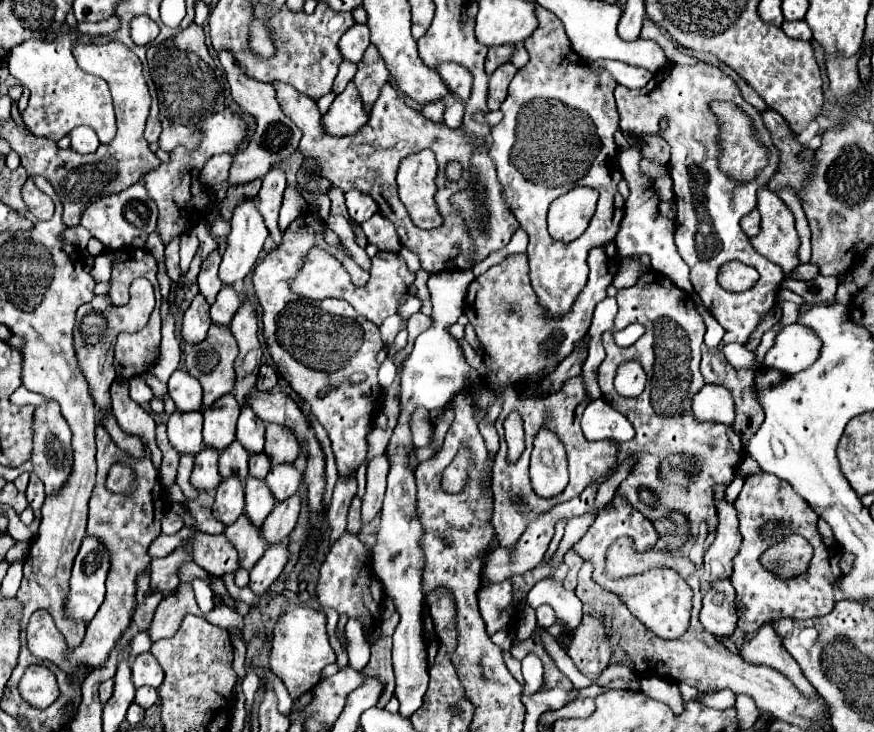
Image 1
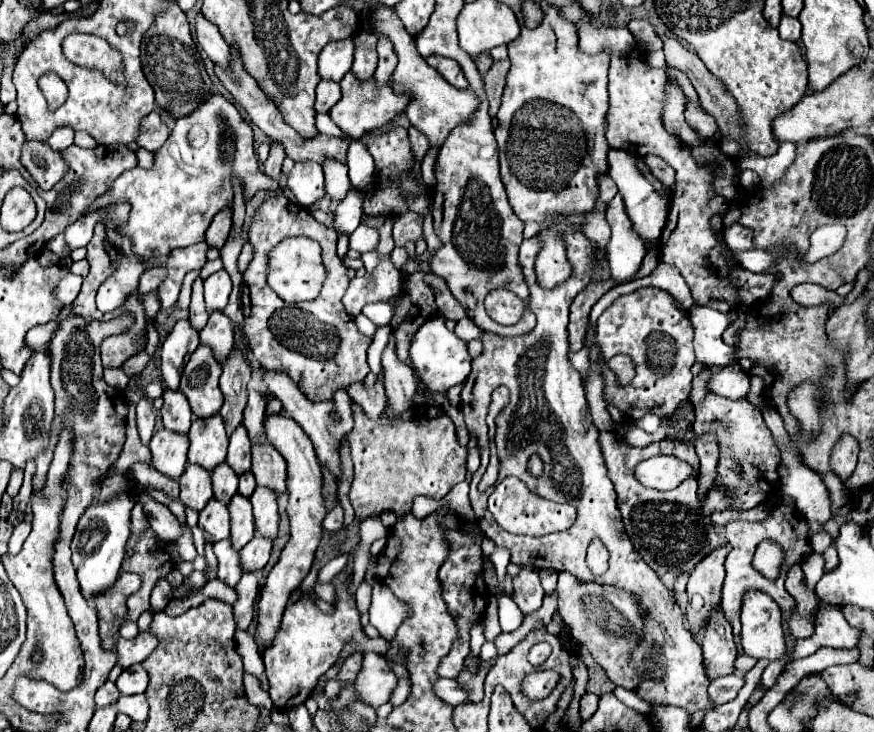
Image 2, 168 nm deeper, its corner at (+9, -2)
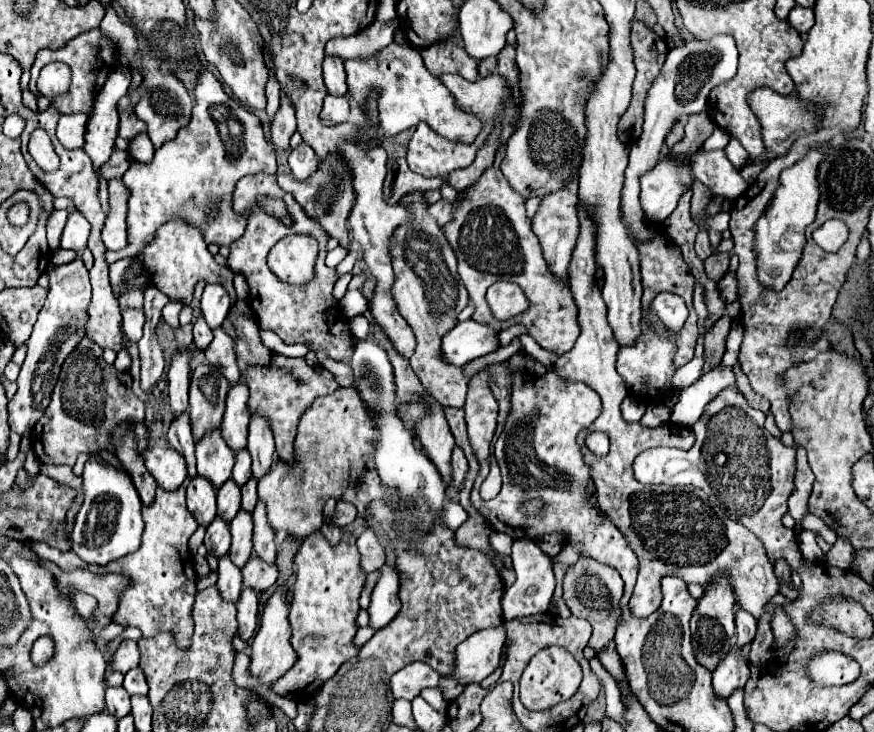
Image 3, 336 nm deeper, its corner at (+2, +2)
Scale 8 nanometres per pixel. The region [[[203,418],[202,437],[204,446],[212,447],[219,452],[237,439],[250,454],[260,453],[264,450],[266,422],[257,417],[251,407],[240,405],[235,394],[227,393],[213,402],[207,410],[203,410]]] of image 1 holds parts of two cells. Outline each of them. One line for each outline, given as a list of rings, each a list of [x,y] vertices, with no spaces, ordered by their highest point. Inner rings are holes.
[[[227,393],[203,410],[203,444],[218,452],[236,439],[236,422],[242,405],[235,394]]]
[[[242,406],[236,422],[236,439],[241,442],[250,454],[264,450],[266,422],[257,417],[251,407]]]

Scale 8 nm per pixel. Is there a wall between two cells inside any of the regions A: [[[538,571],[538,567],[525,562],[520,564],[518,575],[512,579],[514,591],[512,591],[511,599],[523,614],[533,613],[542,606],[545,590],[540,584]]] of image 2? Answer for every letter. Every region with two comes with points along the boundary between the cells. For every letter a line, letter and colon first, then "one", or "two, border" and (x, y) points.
A: one

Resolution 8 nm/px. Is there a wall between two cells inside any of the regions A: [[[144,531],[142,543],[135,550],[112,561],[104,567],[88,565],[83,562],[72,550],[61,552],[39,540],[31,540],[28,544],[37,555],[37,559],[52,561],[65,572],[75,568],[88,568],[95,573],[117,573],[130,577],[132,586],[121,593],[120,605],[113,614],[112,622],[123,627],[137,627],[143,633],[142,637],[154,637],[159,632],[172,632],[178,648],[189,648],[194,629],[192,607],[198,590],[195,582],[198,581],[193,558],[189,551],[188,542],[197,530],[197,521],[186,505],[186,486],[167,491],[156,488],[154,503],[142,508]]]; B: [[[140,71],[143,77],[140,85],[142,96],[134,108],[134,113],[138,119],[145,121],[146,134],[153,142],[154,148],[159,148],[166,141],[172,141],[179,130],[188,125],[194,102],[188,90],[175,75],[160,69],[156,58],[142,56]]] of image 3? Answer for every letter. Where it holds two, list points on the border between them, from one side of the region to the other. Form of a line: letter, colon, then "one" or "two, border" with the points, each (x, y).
A: one
B: one

